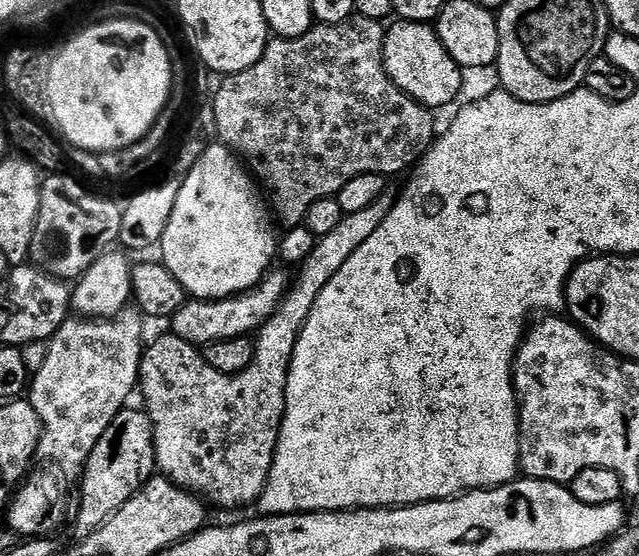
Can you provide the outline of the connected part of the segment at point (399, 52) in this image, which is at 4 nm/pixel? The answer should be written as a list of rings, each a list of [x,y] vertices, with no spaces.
[[[396,20],[395,26],[383,35],[383,62],[389,79],[401,92],[409,94],[414,101],[420,101],[432,111],[439,111],[442,105],[451,105],[463,89],[464,70],[445,51],[438,33],[431,25],[412,21]]]

